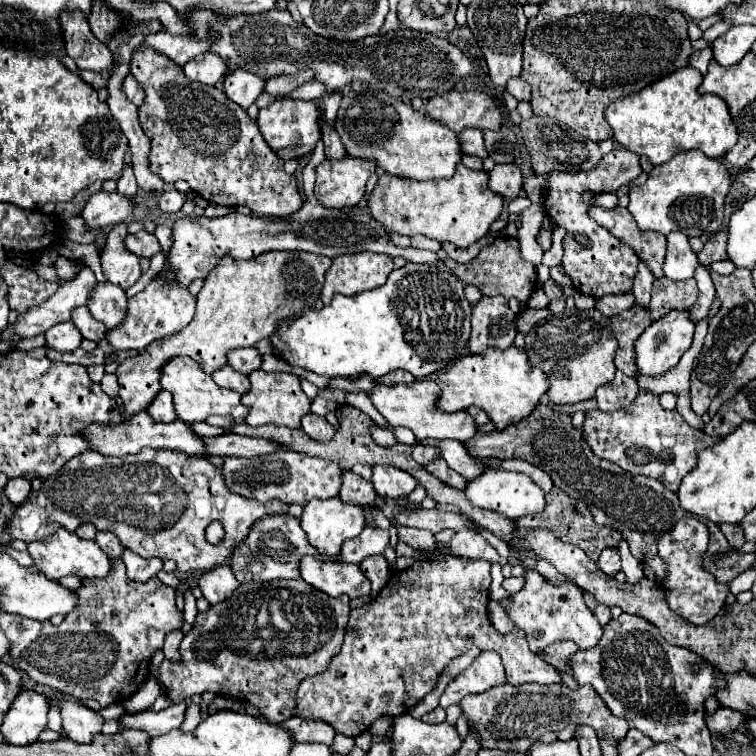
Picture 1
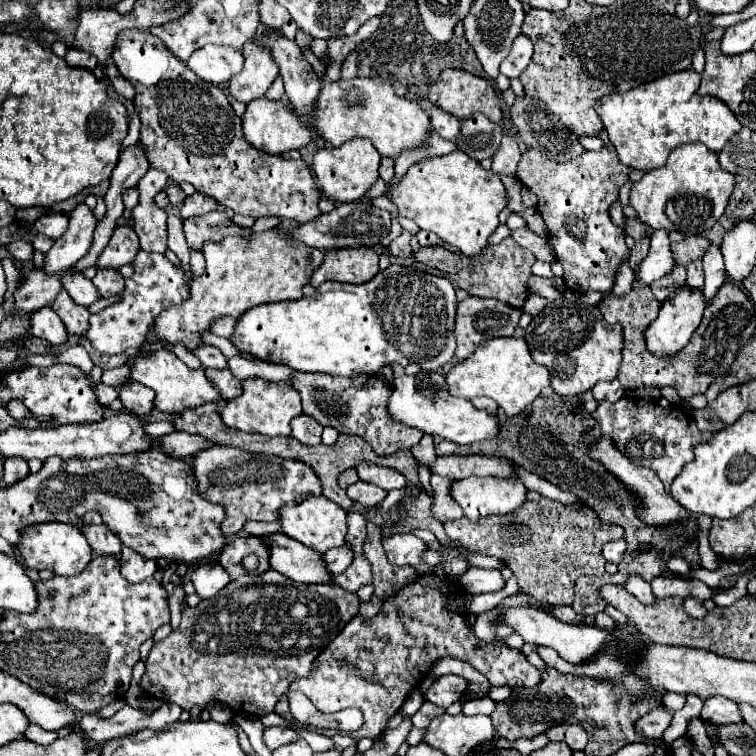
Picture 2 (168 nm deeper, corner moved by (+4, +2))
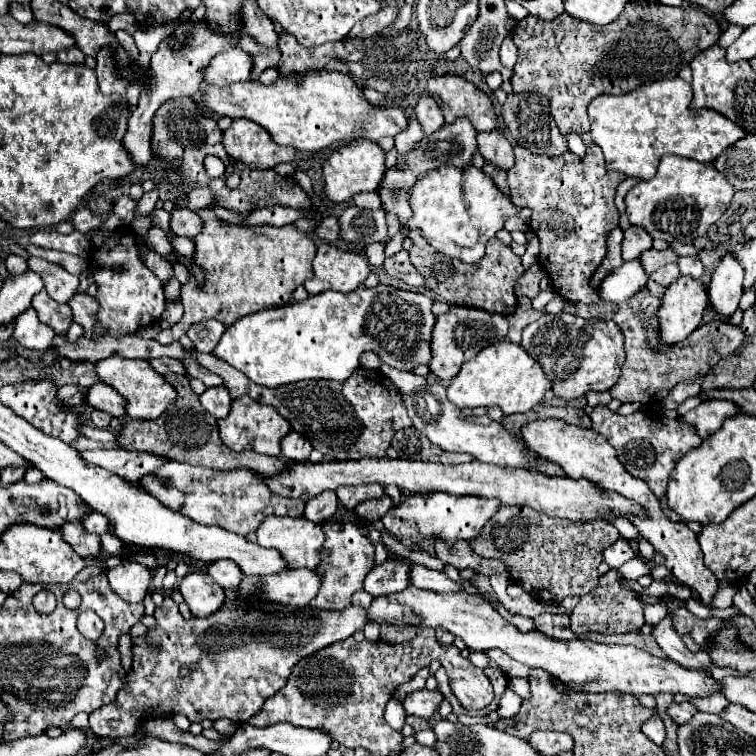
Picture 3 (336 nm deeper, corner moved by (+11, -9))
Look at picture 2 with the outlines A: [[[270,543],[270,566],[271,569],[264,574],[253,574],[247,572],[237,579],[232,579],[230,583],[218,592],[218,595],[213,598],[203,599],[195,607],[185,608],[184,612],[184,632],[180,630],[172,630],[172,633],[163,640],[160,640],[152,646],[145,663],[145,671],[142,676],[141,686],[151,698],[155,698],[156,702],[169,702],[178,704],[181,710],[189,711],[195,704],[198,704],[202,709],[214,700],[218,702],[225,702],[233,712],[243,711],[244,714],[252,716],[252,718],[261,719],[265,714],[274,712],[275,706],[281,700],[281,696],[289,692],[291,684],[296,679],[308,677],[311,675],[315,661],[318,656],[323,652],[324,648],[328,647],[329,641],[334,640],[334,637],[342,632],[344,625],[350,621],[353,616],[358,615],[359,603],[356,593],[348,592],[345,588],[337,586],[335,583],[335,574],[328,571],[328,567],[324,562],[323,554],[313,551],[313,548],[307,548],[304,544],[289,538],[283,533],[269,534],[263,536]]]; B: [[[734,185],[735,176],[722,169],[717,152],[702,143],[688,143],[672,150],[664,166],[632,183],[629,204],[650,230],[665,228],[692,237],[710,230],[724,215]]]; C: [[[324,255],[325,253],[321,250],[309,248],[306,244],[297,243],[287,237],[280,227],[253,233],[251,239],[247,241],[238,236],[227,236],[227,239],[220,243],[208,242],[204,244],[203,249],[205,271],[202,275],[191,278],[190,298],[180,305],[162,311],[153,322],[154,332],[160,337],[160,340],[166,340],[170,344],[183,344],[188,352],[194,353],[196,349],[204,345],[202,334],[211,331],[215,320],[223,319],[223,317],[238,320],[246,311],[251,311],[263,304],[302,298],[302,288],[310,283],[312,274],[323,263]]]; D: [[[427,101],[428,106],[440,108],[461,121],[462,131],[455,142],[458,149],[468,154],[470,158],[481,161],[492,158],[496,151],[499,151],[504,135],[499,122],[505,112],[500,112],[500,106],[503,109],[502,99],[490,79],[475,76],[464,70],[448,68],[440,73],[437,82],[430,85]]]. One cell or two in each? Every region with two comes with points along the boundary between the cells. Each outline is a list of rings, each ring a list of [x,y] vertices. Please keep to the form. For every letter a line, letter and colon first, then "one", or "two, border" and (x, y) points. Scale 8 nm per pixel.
A: two, border (271, 569), (276, 569), (289, 579), (294, 579), (297, 582), (334, 583)
B: one
C: one
D: two, border (461, 121), (472, 113), (478, 112), (491, 121), (498, 123)

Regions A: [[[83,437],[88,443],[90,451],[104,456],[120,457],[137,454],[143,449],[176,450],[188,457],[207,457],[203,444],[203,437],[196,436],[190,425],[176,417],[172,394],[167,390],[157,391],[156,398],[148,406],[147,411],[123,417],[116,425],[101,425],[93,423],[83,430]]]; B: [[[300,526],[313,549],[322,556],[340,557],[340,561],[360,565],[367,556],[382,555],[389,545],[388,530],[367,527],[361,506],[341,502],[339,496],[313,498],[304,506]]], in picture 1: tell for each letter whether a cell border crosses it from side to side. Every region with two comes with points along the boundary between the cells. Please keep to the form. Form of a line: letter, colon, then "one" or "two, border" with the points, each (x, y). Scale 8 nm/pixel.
A: two, border (147, 411), (157, 421), (166, 422), (177, 419)
B: two, border (366, 526), (357, 535), (347, 539), (342, 544), (339, 549), (339, 555)

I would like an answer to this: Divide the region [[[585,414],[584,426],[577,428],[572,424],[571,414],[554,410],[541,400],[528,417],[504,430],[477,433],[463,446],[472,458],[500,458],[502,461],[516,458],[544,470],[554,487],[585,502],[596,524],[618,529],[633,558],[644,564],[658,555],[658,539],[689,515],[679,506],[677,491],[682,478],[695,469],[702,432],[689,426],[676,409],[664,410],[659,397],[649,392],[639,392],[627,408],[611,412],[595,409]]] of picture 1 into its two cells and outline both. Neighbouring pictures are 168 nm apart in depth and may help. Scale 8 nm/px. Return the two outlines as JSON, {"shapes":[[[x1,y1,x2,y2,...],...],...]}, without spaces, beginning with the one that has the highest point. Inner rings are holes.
{"shapes":[[[639,392,627,408,611,412,595,409,588,410,585,414,583,433,585,441,592,448,593,454,617,464,621,470,663,482,664,487,668,487,668,490,677,493,682,478,695,469,699,454,698,442,700,442,702,432,689,426,684,418,676,412,676,409,664,410,660,405,658,396,649,394,649,392]],[[544,400,539,401,528,417,504,430,477,433,463,446,472,458,500,458,502,461,516,458,544,470,554,487,573,499,585,502,596,524,618,529,633,558,643,564,658,555,658,539,689,515,679,506,677,493,664,487,663,482,629,474,617,464,593,454,585,441,583,427,573,426,571,414,554,410]]]}

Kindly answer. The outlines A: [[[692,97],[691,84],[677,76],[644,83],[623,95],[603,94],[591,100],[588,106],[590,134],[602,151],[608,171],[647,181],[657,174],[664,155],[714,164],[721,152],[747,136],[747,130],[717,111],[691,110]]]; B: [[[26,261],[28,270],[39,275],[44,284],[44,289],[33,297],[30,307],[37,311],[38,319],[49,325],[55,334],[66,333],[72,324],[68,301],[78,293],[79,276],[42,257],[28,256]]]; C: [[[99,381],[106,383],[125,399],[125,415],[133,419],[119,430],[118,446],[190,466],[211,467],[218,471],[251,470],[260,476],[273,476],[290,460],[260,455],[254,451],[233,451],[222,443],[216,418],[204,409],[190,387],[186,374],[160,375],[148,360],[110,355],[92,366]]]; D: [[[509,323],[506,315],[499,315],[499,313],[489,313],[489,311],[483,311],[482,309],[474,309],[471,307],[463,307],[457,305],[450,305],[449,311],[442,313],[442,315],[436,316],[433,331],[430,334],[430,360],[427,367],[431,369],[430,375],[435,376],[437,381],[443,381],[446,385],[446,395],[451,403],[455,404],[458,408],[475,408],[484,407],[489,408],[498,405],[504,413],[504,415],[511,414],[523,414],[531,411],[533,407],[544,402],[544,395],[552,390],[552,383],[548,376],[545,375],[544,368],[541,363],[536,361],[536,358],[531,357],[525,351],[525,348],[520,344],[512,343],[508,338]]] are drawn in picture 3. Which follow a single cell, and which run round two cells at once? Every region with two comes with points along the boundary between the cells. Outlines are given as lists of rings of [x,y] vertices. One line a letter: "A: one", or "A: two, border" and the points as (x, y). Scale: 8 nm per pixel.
A: one
B: two, border (44, 287), (51, 298), (67, 304)
C: two, border (163, 375), (162, 377), (176, 392), (175, 398), (156, 418), (133, 420)
D: two, border (506, 338), (483, 348), (475, 356), (467, 360), (446, 383)

